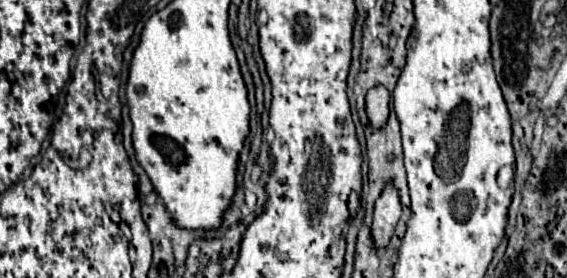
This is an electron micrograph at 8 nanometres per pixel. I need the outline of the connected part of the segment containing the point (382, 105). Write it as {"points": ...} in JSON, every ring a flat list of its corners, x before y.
{"points":[[376,85,366,95,366,113,370,119,370,125,380,129,388,121,390,113,390,93,384,85]]}

